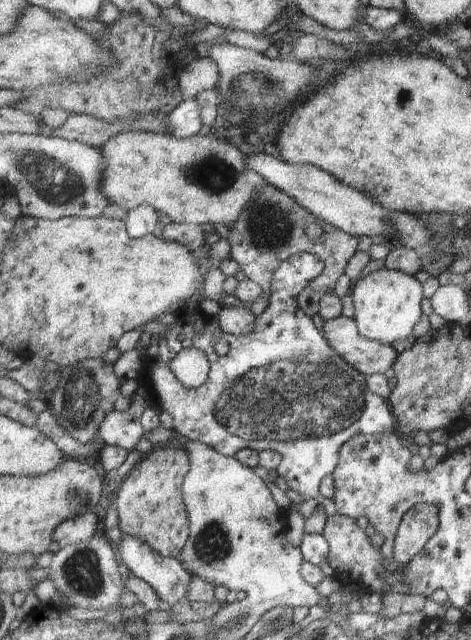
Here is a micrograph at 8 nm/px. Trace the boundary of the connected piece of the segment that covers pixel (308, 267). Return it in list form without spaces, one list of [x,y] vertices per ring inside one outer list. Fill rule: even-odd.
[[[310,252],[293,255],[282,262],[273,273],[269,306],[257,316],[255,330],[251,334],[237,336],[226,333],[216,319],[203,315],[197,306],[188,306],[179,313],[176,322],[166,326],[165,336],[158,341],[155,359],[145,359],[136,377],[138,392],[145,377],[155,403],[171,415],[172,429],[186,439],[205,443],[231,458],[238,451],[248,448],[257,452],[274,450],[281,453],[283,458],[277,473],[287,481],[288,487],[306,501],[320,495],[320,481],[327,475],[333,475],[340,463],[341,447],[349,439],[360,434],[374,435],[396,429],[396,417],[389,404],[368,391],[366,376],[330,347],[323,333],[316,329],[314,321],[301,308],[298,296],[324,268],[322,259]],[[222,339],[229,344],[229,351],[220,356],[216,353],[216,343]],[[186,347],[206,353],[211,365],[208,381],[197,388],[187,388],[170,367],[171,360]]]

